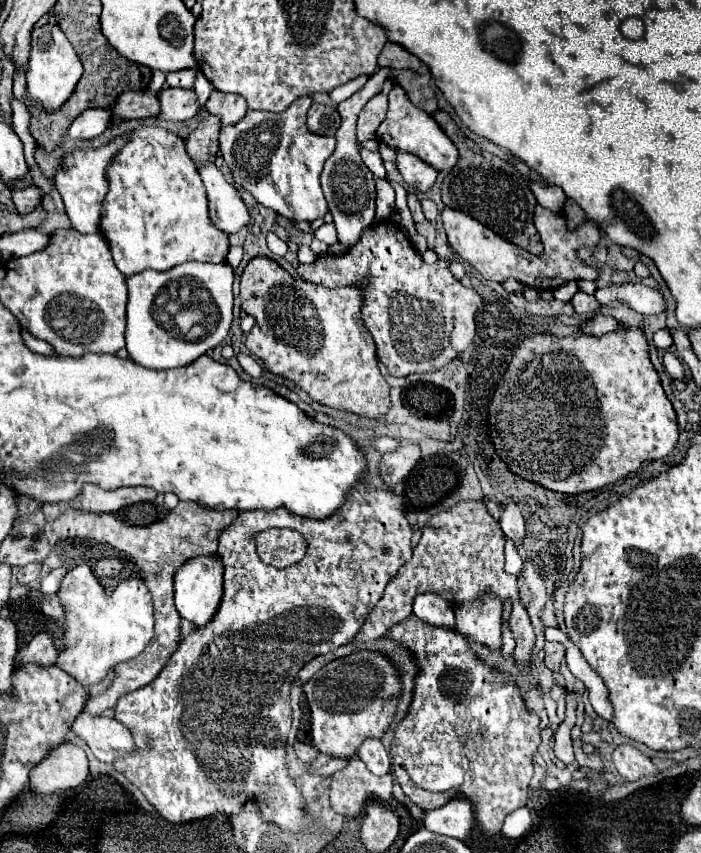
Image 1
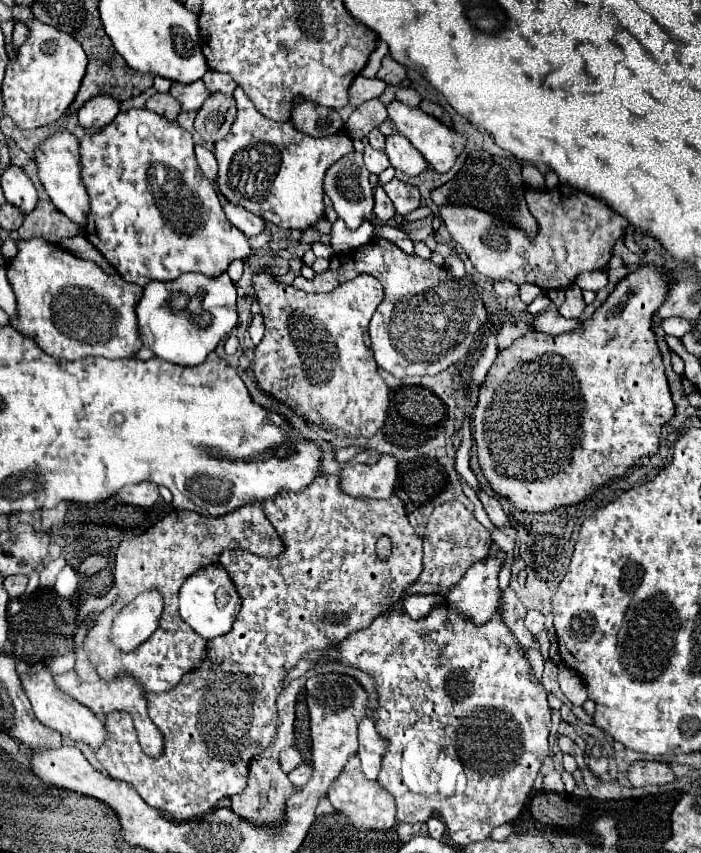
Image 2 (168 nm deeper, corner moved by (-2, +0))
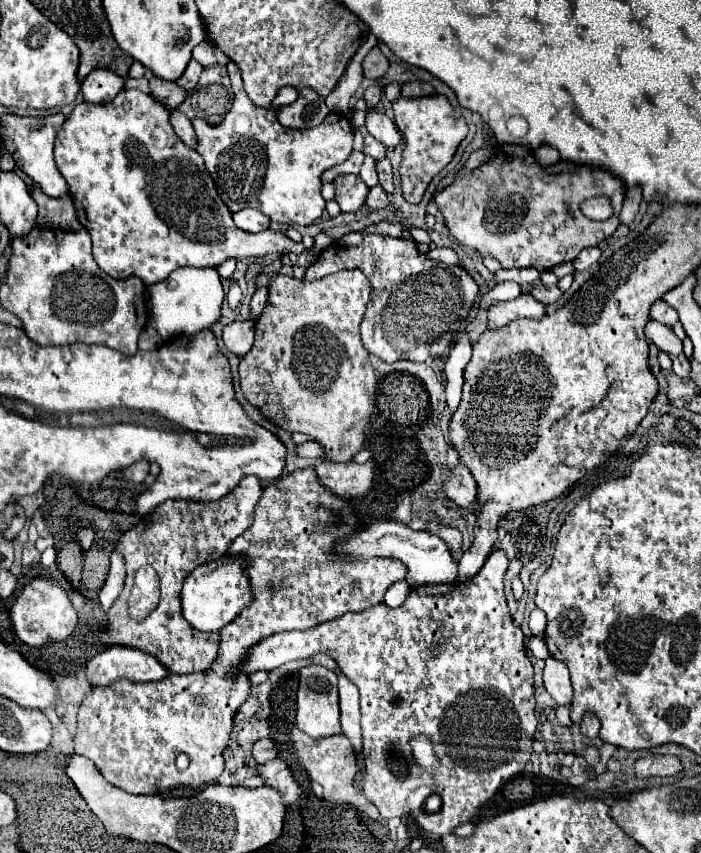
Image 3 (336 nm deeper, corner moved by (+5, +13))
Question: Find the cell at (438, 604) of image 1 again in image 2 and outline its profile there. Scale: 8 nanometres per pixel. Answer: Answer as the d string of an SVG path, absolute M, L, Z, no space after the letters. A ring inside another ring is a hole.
M412 594L404 600L404 610L410 618L418 620L426 616L426 612L430 612L430 608L436 608L438 604L446 604L446 598L438 594Z

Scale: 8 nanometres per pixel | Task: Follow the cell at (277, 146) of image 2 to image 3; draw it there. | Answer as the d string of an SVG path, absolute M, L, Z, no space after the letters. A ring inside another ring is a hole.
M229 61L227 69L235 95L231 111L219 125L209 125L199 117L191 121L197 133L197 153L205 159L207 171L217 183L219 197L233 213L245 207L255 207L271 217L271 221L311 225L325 211L321 175L349 159L353 151L353 127L343 115L329 113L319 127L287 129L279 123L276 113L281 106L293 103L299 92L291 86L283 87L271 107L257 107L243 89L239 67ZM245 115L247 125L243 123Z

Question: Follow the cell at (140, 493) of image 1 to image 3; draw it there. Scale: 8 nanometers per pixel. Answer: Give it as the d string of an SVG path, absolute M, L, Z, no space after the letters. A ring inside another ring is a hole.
M141 459L141 461L133 463L131 467L123 469L125 479L131 481L131 483L143 483L145 477L147 477L147 473L149 473L149 461L145 461L145 459Z

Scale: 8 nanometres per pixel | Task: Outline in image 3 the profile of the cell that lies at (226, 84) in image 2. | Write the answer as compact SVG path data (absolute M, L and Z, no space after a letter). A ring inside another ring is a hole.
M203 39L195 49L193 49L193 59L197 59L203 67L211 67L211 65L227 65L229 57L219 51L209 39Z

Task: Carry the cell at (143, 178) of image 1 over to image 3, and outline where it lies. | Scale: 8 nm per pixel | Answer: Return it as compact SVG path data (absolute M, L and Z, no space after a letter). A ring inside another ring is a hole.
M123 89L111 103L79 103L67 117L55 139L55 163L69 185L81 225L93 239L93 257L97 265L115 279L139 277L145 285L159 283L179 267L219 267L227 259L265 257L273 253L303 253L301 243L291 241L281 231L247 233L235 227L231 211L219 199L213 179L199 163L195 149L187 147L171 129L169 109L139 89ZM159 127L167 133L163 157L153 155L151 131Z

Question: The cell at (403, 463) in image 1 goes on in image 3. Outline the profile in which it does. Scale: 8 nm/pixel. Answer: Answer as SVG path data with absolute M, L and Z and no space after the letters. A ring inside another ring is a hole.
M321 461L317 465L317 475L329 491L335 491L335 495L349 499L369 491L373 483L373 461L367 461L363 465L355 461L349 463Z

